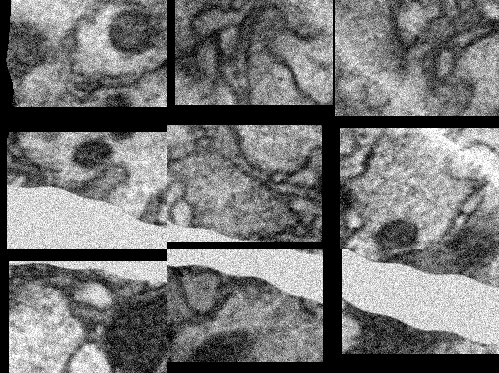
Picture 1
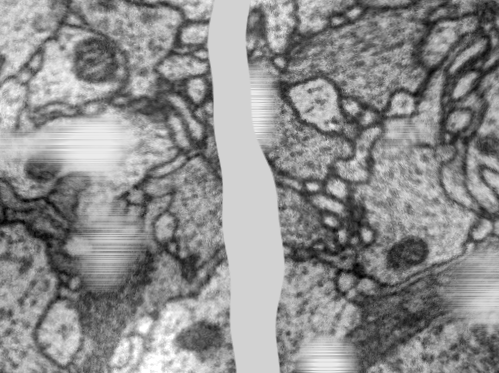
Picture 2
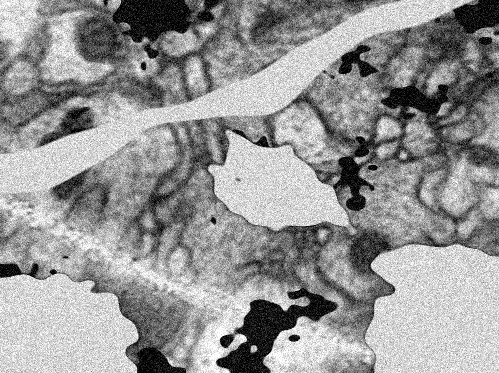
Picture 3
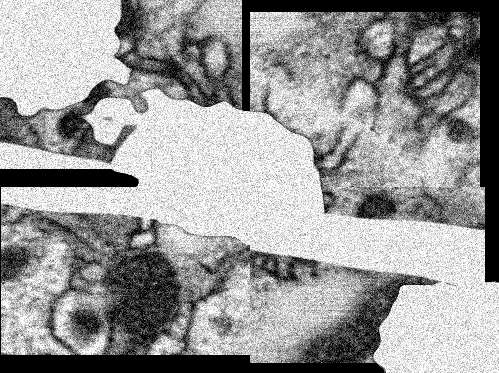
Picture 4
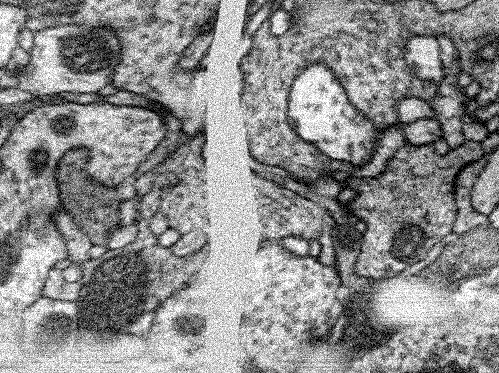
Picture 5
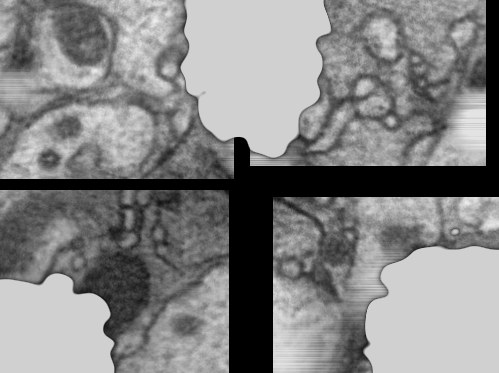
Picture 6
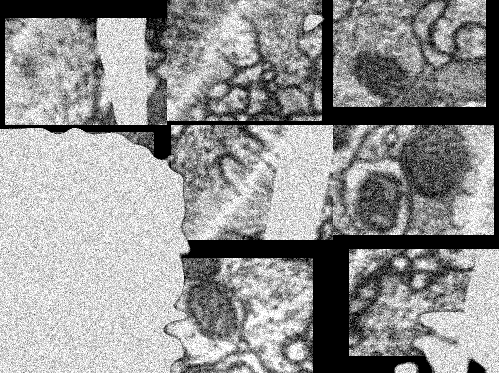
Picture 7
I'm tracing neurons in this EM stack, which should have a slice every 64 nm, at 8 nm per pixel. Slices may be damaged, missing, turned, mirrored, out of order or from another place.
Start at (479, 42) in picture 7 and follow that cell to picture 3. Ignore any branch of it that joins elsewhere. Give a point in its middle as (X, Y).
(466, 226)

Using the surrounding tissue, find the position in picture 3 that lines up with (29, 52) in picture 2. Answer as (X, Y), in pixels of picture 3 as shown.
(35, 38)

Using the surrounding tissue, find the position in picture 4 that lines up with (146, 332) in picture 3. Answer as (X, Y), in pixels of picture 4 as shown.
(138, 310)

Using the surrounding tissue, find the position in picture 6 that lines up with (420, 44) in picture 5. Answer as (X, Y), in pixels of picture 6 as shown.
(380, 26)

